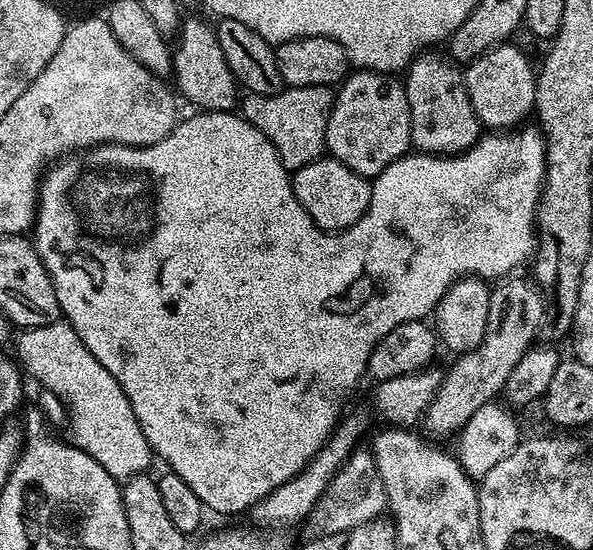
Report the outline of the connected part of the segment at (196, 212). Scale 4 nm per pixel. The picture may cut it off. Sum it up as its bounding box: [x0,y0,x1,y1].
[32,111,546,512]

